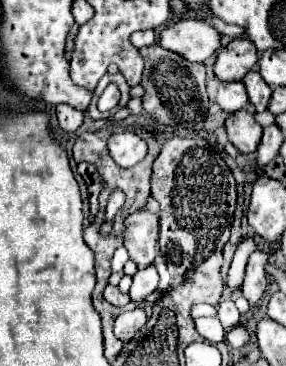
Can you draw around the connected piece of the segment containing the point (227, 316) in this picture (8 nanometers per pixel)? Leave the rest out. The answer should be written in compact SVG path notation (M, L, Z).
M222 300L222 302L218 304L218 318L220 318L220 322L222 322L224 328L232 328L232 326L238 324L240 312L238 312L238 308L234 306L232 300Z

